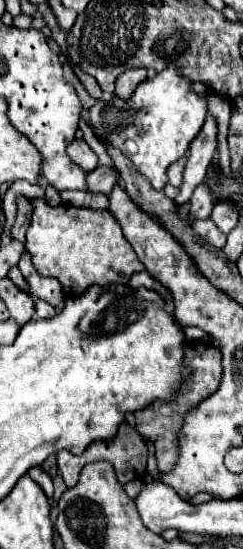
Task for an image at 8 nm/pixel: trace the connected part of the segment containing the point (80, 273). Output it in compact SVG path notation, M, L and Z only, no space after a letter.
M29 198L29 202L33 212L25 248L31 252L39 274L57 278L65 296L81 296L93 284L127 284L133 272L145 270L109 210L75 208L69 204L49 206L43 198Z

